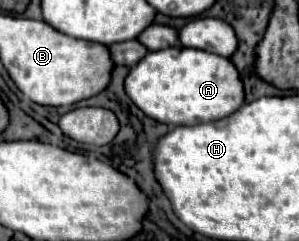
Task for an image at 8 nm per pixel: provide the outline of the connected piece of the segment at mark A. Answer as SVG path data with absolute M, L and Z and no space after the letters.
M184 46L148 52L130 68L124 90L146 116L172 126L192 126L226 118L244 102L244 86L228 58Z

